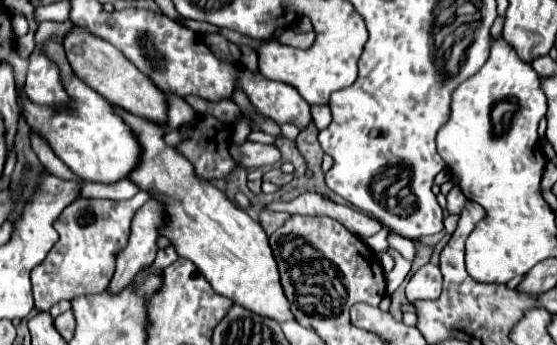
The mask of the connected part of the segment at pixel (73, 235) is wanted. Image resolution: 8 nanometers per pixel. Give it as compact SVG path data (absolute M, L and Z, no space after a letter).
M140 191L128 201L76 199L70 203L54 221L54 229L58 231L60 239L54 243L46 259L30 273L34 309L48 311L60 299L72 301L80 295L102 293L114 275L116 253L126 247L130 237L132 217L148 199L150 195Z

